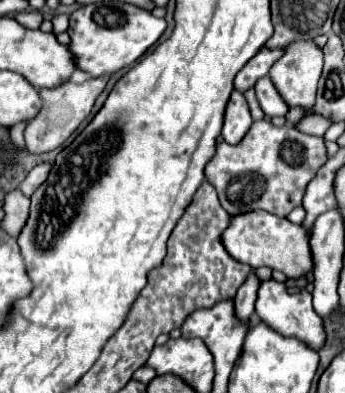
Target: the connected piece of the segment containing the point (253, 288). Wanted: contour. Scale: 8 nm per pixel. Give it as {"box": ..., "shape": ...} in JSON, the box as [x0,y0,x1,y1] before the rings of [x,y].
{"box":[233,276,259,322],"shape":[[[251,276],[251,280],[247,280],[247,284],[243,284],[243,288],[239,288],[233,304],[235,304],[235,314],[239,320],[249,322],[253,318],[253,304],[257,298],[257,288],[259,288],[259,280],[255,276]]]}

